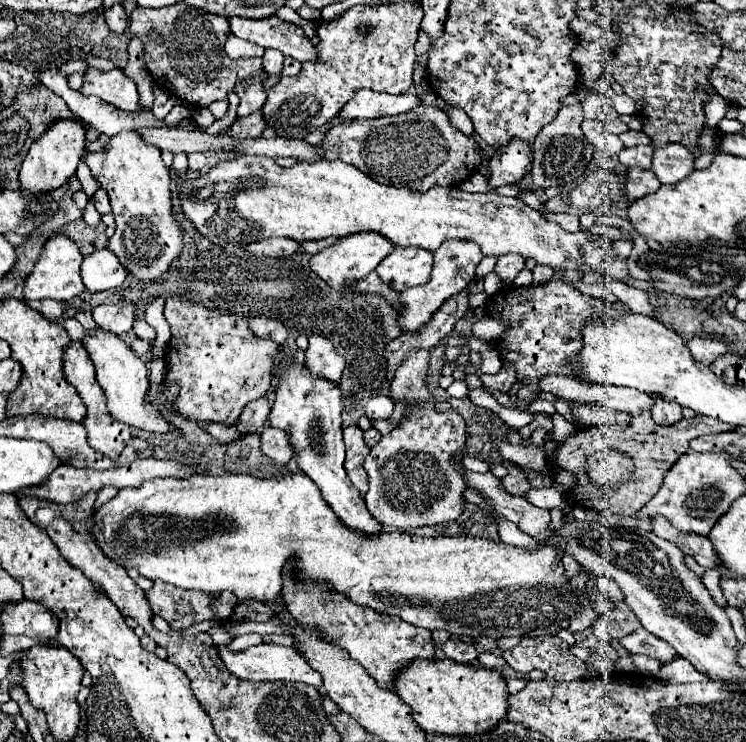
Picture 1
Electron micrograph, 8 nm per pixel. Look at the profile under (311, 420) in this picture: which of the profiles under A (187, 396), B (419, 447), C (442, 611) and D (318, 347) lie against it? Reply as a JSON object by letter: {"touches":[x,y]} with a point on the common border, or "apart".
{"A":{"touches":[276,361]},"B":{"touches":[372,515]},"C":{"touches":[335,512]},"D":{"touches":[318,377]}}

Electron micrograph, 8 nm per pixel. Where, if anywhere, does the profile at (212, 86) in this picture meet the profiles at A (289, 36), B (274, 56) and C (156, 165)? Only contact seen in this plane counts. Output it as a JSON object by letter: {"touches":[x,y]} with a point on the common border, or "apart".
{"A":{"touches":[229,26]},"B":{"touches":[261,63]},"C":"apart"}

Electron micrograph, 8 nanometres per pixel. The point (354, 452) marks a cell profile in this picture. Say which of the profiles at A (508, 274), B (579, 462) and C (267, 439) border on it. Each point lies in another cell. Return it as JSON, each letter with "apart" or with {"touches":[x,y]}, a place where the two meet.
{"A":"apart","B":"apart","C":"apart"}

